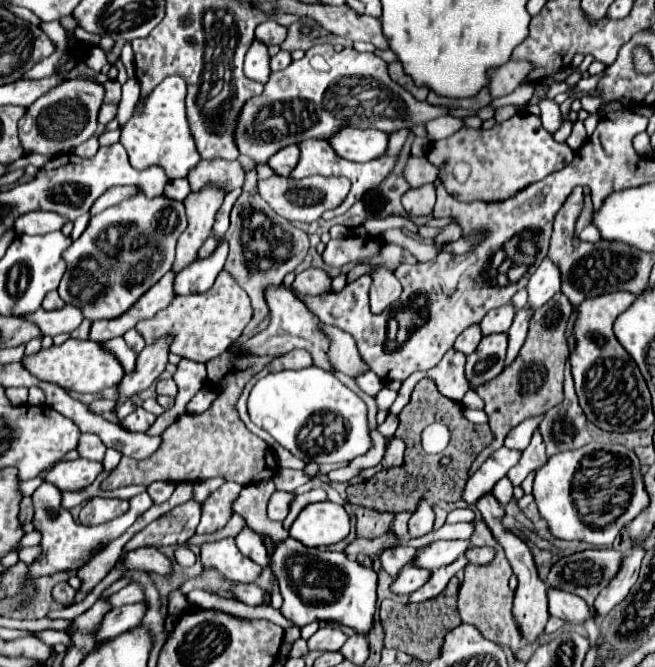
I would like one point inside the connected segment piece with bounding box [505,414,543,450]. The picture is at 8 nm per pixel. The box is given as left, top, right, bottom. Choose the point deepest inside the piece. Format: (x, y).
(518, 438)

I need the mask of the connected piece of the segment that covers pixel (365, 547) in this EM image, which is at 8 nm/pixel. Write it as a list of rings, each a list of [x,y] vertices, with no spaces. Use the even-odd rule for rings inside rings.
[[[383,536],[377,540],[365,540],[365,538],[355,538],[349,546],[345,546],[345,554],[355,558],[357,554],[379,554],[385,546],[397,546],[403,544],[399,538],[391,538],[391,536]]]

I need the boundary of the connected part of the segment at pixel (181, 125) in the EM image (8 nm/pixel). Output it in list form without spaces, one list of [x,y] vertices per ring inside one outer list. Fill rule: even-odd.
[[[179,76],[165,78],[145,100],[143,112],[135,112],[123,128],[121,128],[121,144],[125,146],[131,166],[137,170],[143,170],[151,164],[159,164],[165,174],[173,178],[185,178],[187,172],[199,162],[199,154],[195,150],[193,136],[189,132],[187,122],[181,118],[185,116],[185,94],[187,86],[185,80]]]

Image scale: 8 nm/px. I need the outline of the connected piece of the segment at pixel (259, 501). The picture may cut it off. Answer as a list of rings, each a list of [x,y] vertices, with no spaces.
[[[265,480],[265,482],[259,482],[259,484],[245,486],[241,496],[235,502],[235,512],[245,516],[247,524],[253,530],[265,530],[273,538],[273,542],[283,542],[283,538],[289,536],[287,530],[279,522],[269,520],[267,512],[265,512],[267,502],[269,502],[273,492],[275,492],[273,480]]]

